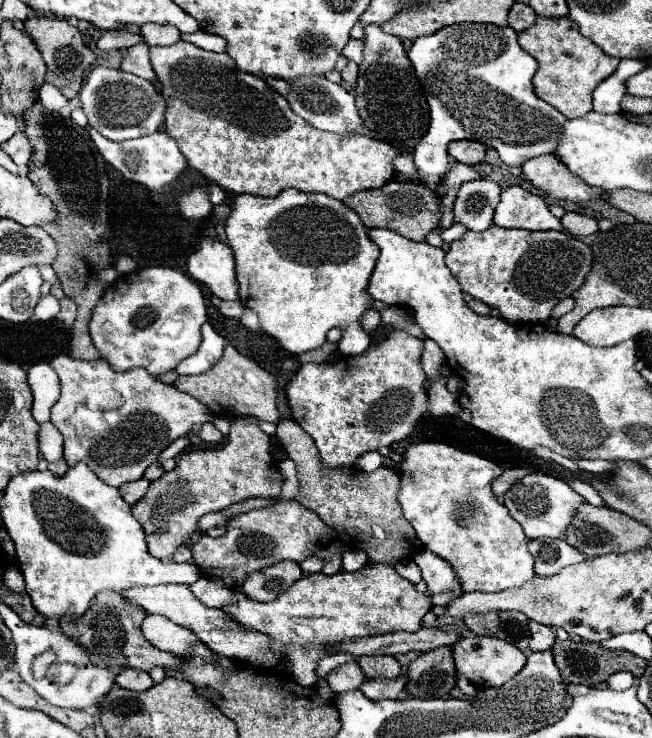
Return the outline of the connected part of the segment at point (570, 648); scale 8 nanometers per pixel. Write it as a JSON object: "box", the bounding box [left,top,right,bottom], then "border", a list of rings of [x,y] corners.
{"box":[553,641,635,685],"border":[[[557,641],[553,645],[553,657],[555,657],[555,665],[561,671],[561,679],[565,683],[585,683],[585,685],[599,685],[603,683],[609,675],[617,673],[617,671],[629,671],[635,675],[635,655],[629,651],[611,651],[611,649],[603,649],[599,643],[593,641]]]}

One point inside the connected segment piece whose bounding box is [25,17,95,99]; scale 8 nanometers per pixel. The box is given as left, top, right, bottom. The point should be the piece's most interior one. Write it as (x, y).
(67, 57)

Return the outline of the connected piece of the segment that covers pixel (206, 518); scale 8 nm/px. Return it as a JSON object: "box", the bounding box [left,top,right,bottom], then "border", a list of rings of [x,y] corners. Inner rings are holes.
{"box":[199,511,229,531],"border":[[[213,511],[213,513],[207,513],[207,515],[203,515],[201,519],[199,519],[199,527],[201,527],[201,531],[207,531],[207,529],[213,529],[213,527],[219,527],[219,525],[227,525],[229,523],[229,515],[225,513],[225,511]]]}

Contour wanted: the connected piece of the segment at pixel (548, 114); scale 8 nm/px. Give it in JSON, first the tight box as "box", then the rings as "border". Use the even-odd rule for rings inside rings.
{"box":[407,23,567,191],"border":[[[457,23],[443,27],[435,35],[413,39],[407,55],[425,89],[431,111],[429,131],[413,149],[425,187],[435,191],[447,173],[447,145],[451,141],[481,141],[493,147],[507,165],[521,165],[531,157],[555,151],[567,117],[535,95],[531,79],[537,71],[537,61],[519,47],[517,33],[511,27]]]}

